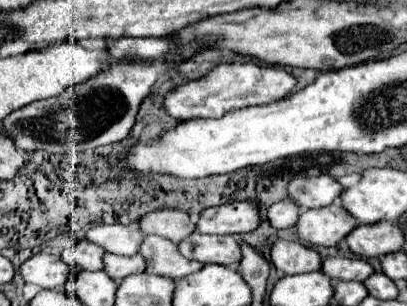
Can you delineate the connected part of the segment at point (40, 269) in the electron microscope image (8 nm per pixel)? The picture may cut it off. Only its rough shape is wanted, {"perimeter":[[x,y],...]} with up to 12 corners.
{"perimeter":[[43,251],[19,267],[23,281],[63,289],[77,269]]}

